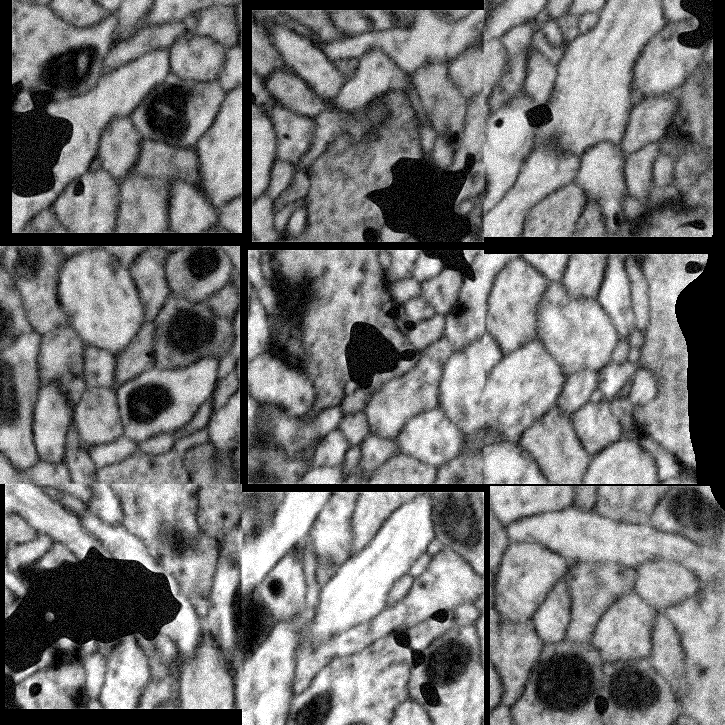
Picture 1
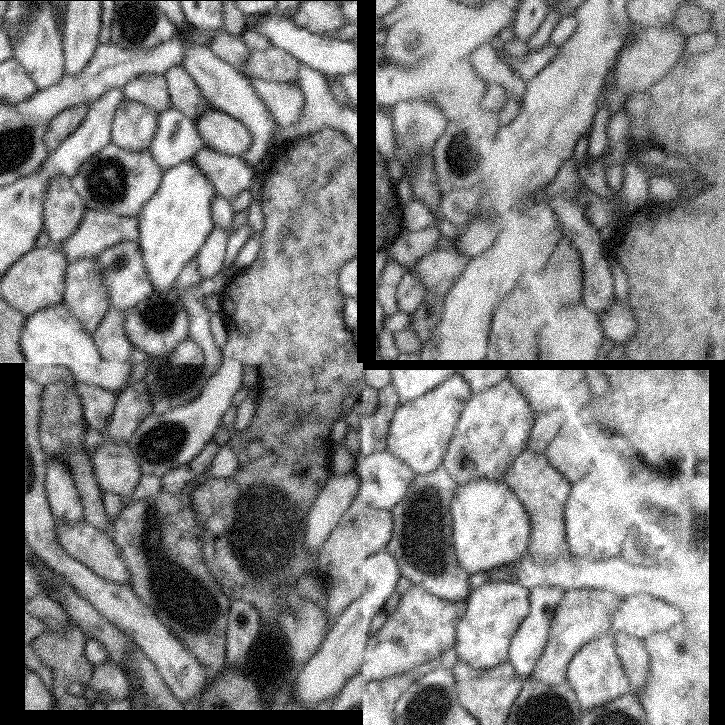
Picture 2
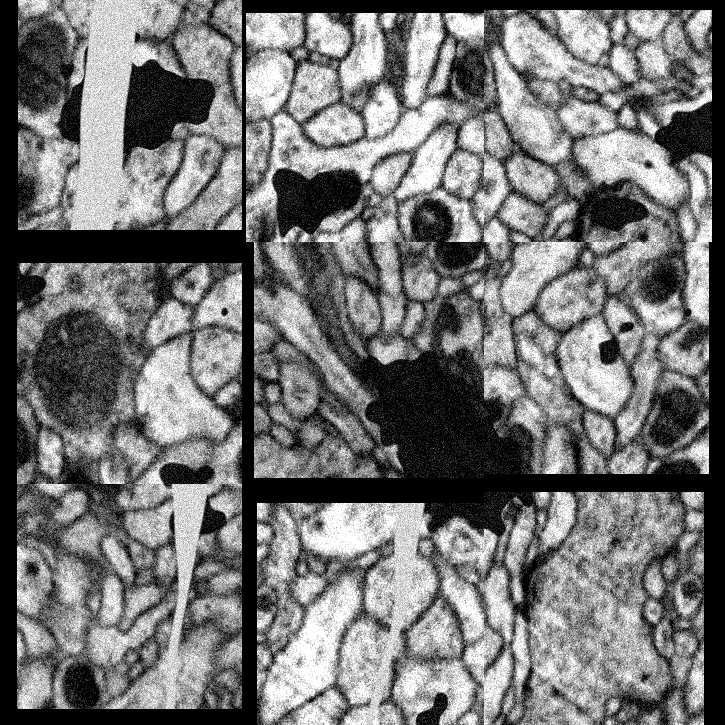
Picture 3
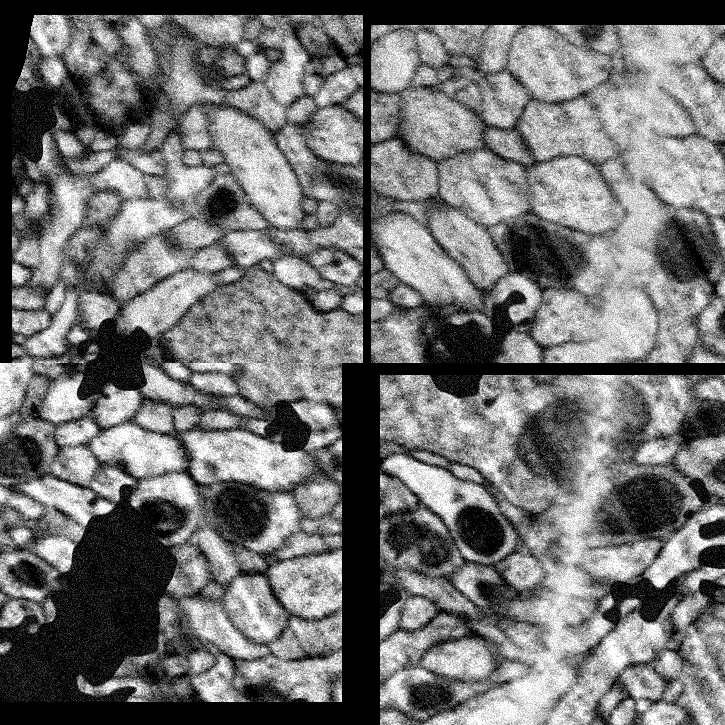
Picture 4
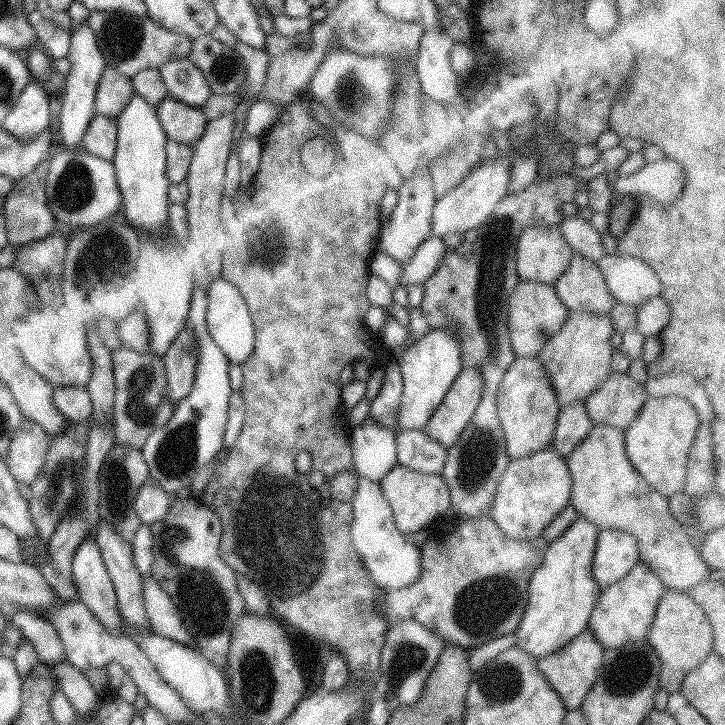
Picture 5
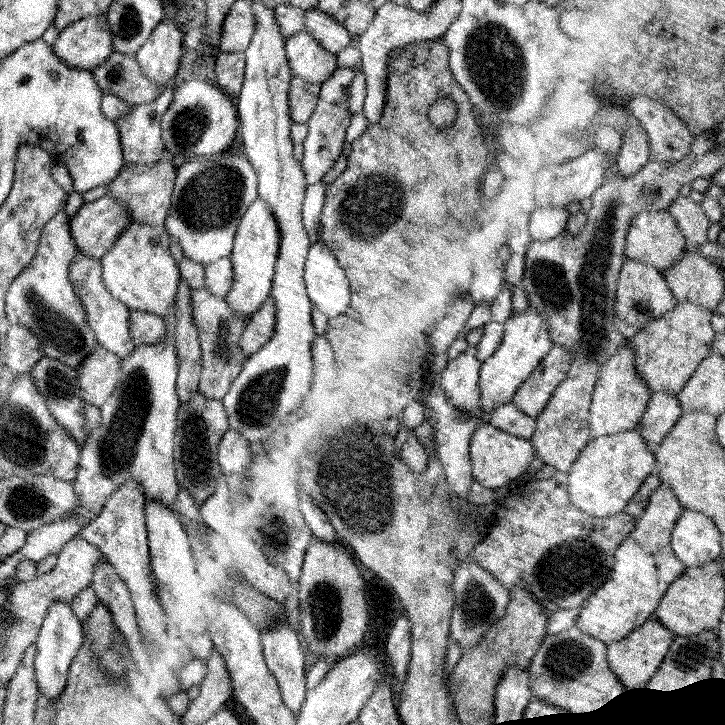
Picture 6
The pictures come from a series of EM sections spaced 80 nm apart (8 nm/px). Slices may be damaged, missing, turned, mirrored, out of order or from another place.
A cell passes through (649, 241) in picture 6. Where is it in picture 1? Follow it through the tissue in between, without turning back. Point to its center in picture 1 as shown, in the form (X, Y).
(547, 230)

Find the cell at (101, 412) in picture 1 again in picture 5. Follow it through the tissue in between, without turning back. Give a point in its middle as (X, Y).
(153, 505)

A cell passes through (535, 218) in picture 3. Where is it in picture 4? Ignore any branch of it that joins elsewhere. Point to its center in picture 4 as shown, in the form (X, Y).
(157, 417)

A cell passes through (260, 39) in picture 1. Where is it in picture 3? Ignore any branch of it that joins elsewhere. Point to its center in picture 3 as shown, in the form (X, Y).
(496, 142)

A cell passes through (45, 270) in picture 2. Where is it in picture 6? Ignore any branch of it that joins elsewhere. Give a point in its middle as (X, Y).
(95, 230)

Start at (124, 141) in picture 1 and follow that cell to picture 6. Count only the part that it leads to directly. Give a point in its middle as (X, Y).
(140, 131)

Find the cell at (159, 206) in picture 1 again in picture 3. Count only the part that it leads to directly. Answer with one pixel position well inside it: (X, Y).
(618, 314)

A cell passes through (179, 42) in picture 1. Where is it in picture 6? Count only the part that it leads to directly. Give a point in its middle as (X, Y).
(230, 68)

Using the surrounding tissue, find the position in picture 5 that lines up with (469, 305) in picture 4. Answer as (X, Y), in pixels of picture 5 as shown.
(410, 404)

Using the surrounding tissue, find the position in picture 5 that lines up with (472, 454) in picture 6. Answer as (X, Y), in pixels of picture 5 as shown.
(387, 498)

